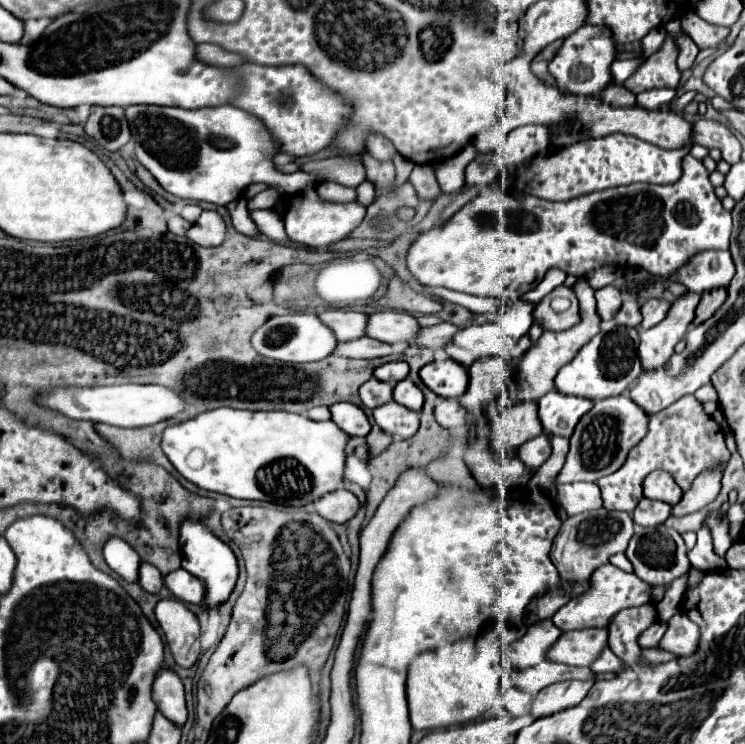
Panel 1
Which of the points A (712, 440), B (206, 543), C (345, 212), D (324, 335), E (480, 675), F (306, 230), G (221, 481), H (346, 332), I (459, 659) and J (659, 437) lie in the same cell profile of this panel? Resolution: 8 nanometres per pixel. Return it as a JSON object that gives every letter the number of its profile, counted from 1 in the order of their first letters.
{"A":1,"B":2,"C":3,"D":4,"E":5,"F":3,"G":6,"H":7,"I":5,"J":1}

